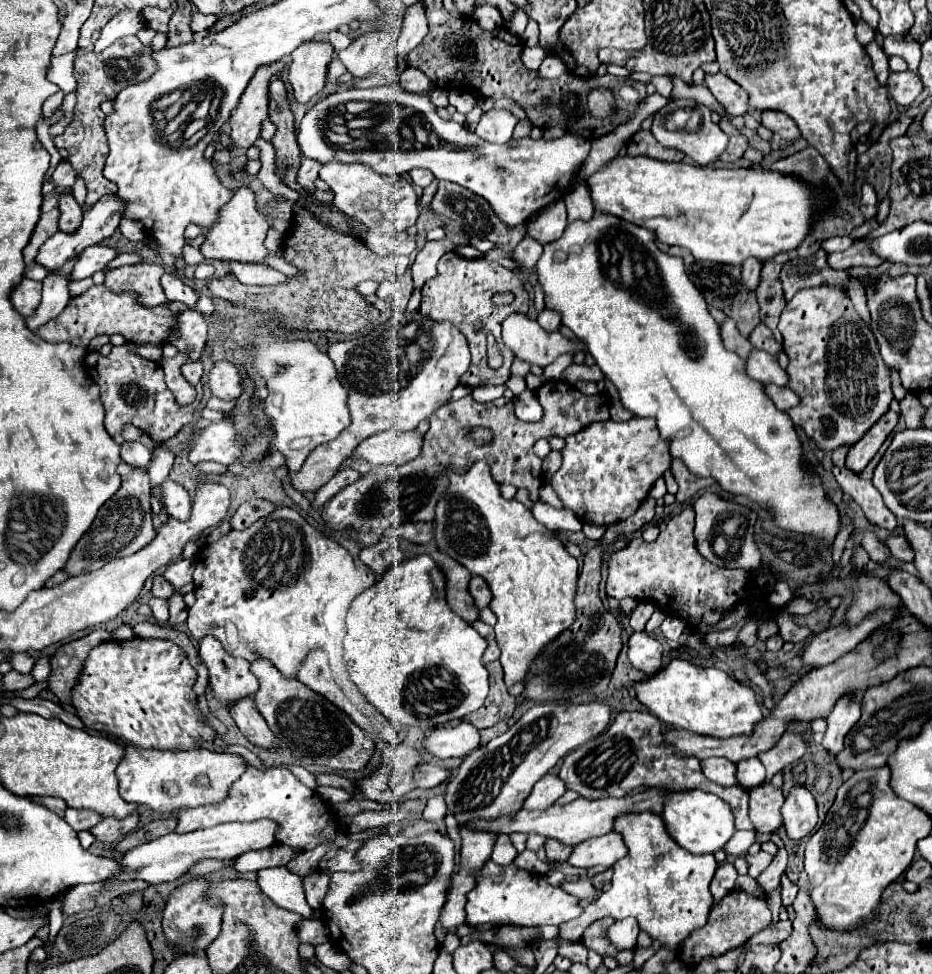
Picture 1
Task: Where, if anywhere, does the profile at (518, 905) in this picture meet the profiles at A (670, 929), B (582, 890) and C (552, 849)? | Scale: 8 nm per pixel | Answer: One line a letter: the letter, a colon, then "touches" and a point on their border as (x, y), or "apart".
A: touches (571, 919)
B: touches (569, 893)
C: apart

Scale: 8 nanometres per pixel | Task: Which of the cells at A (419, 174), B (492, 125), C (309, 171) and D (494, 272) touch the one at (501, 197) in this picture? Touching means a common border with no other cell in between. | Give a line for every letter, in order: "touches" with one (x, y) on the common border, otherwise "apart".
A: touches (424, 168)
B: touches (488, 141)
C: touches (312, 159)
D: apart

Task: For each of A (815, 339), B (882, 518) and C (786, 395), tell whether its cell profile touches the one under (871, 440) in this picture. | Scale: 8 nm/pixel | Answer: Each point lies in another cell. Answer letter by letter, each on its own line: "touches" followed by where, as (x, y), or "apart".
A: touches (870, 427)
B: touches (851, 471)
C: apart

